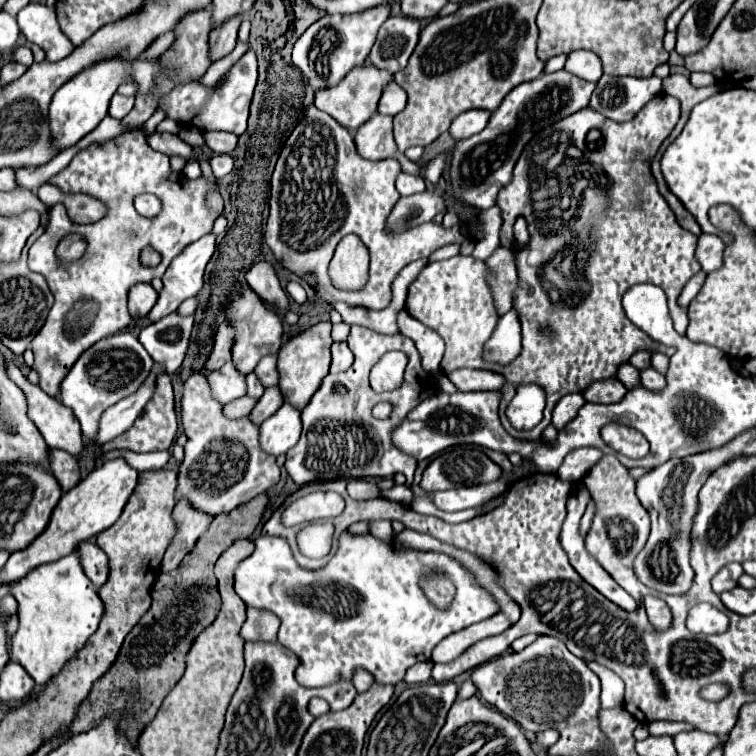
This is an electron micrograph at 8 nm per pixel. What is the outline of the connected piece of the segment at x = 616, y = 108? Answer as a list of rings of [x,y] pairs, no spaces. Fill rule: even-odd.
[[[604,74],[596,84],[590,106],[612,120],[628,120],[628,116],[634,116],[636,110],[642,110],[660,92],[662,80],[658,76],[634,78]]]

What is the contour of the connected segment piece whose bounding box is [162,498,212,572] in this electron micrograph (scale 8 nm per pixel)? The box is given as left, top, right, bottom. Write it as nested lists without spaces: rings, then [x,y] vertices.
[[[182,498],[174,506],[174,520],[176,520],[176,524],[180,524],[180,532],[174,536],[172,544],[168,546],[168,550],[164,554],[164,560],[162,560],[164,572],[178,568],[182,558],[194,548],[198,538],[208,530],[212,516],[196,510],[188,500]]]

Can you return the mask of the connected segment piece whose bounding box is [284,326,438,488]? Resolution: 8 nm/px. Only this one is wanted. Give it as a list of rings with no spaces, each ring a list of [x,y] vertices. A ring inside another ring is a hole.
[[[352,326],[348,336],[348,346],[354,352],[354,364],[340,374],[328,374],[312,400],[302,410],[302,436],[298,444],[286,454],[286,470],[296,486],[306,486],[312,482],[330,482],[344,478],[390,478],[398,472],[406,476],[406,484],[412,486],[412,476],[416,470],[416,458],[398,450],[392,444],[392,432],[404,422],[408,412],[412,412],[422,400],[438,392],[434,376],[420,366],[416,356],[414,342],[404,334],[380,334],[364,326]],[[388,350],[402,350],[408,354],[408,364],[404,372],[404,382],[398,390],[378,394],[368,384],[370,368],[384,356]],[[380,400],[394,404],[394,412],[388,420],[376,420],[370,416],[370,410]]]

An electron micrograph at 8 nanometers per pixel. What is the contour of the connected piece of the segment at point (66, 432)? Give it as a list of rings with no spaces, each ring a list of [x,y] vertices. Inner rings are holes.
[[[4,360],[4,362],[6,362],[6,374],[8,374],[8,378],[12,378],[22,388],[22,392],[26,394],[26,398],[28,398],[28,418],[36,424],[36,428],[40,430],[40,434],[46,440],[46,444],[50,448],[54,448],[54,450],[64,450],[64,452],[68,452],[72,456],[80,456],[86,446],[84,446],[84,438],[82,438],[80,424],[78,424],[76,416],[72,416],[72,410],[66,408],[56,398],[48,396],[44,390],[40,390],[40,386],[30,384],[26,380],[26,376],[22,376],[22,372],[10,360]]]

